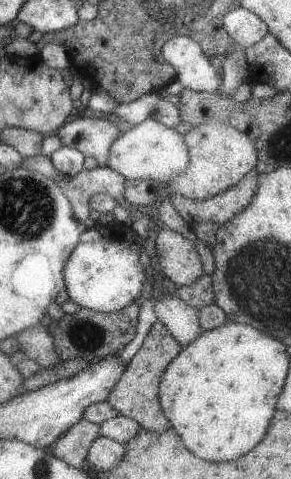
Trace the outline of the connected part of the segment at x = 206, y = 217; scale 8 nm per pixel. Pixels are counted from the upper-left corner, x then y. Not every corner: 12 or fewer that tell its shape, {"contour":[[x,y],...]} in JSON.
{"contour":[[255,167],[224,192],[204,200],[169,194],[190,227],[222,224],[256,192]]}

